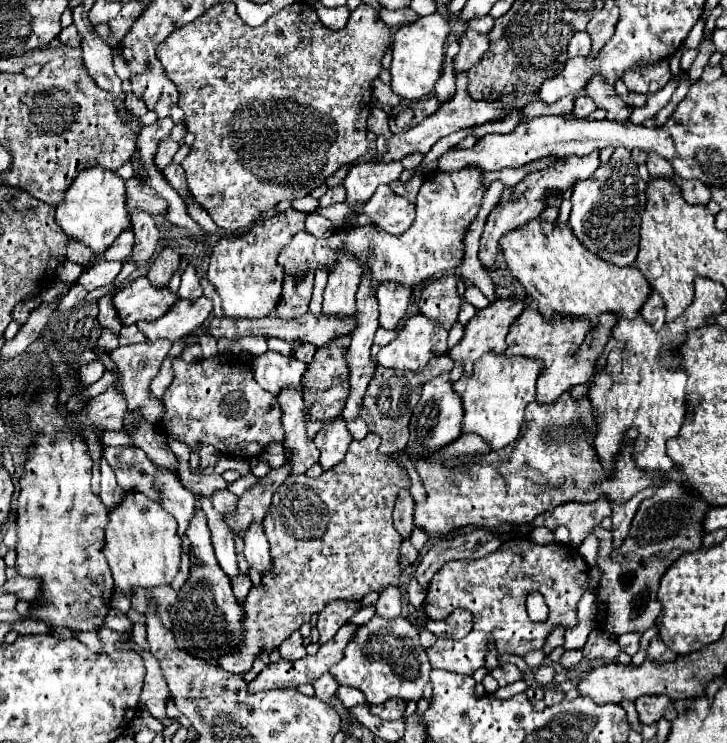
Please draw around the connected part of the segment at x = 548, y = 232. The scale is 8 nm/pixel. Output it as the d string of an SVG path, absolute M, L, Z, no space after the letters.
M530 220L526 226L508 232L508 236L500 240L500 246L508 268L532 296L538 312L544 318L586 318L592 326L588 336L596 332L598 318L604 312L614 314L618 320L640 316L644 300L648 300L648 294L652 294L652 286L648 286L646 278L636 266L620 268L602 260L600 256L586 250L566 224L554 226L550 222Z

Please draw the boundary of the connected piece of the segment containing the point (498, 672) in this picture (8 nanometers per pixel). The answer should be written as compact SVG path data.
M498 664L498 666L492 670L492 676L496 678L496 682L498 682L500 686L510 684L510 682L516 682L516 680L522 680L522 672L520 672L514 664Z

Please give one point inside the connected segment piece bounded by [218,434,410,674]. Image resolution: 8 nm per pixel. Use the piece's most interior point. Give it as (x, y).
(331, 537)

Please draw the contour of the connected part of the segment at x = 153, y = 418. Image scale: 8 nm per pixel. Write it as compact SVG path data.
M156 340L156 342L118 346L110 352L110 358L116 364L116 370L112 370L114 374L112 386L120 392L120 396L124 396L130 410L138 410L152 424L160 422L160 416L164 416L164 404L162 400L152 400L152 396L148 396L148 384L156 378L156 372L160 370L160 364L164 362L164 356L168 356L170 348L172 348L170 340Z

